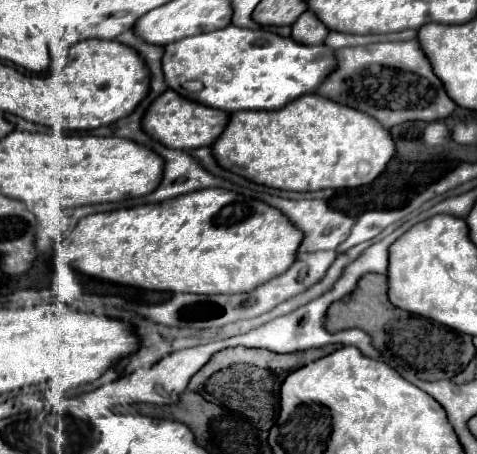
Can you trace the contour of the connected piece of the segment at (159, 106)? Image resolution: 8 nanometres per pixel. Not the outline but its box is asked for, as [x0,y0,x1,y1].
[143,89,229,151]

